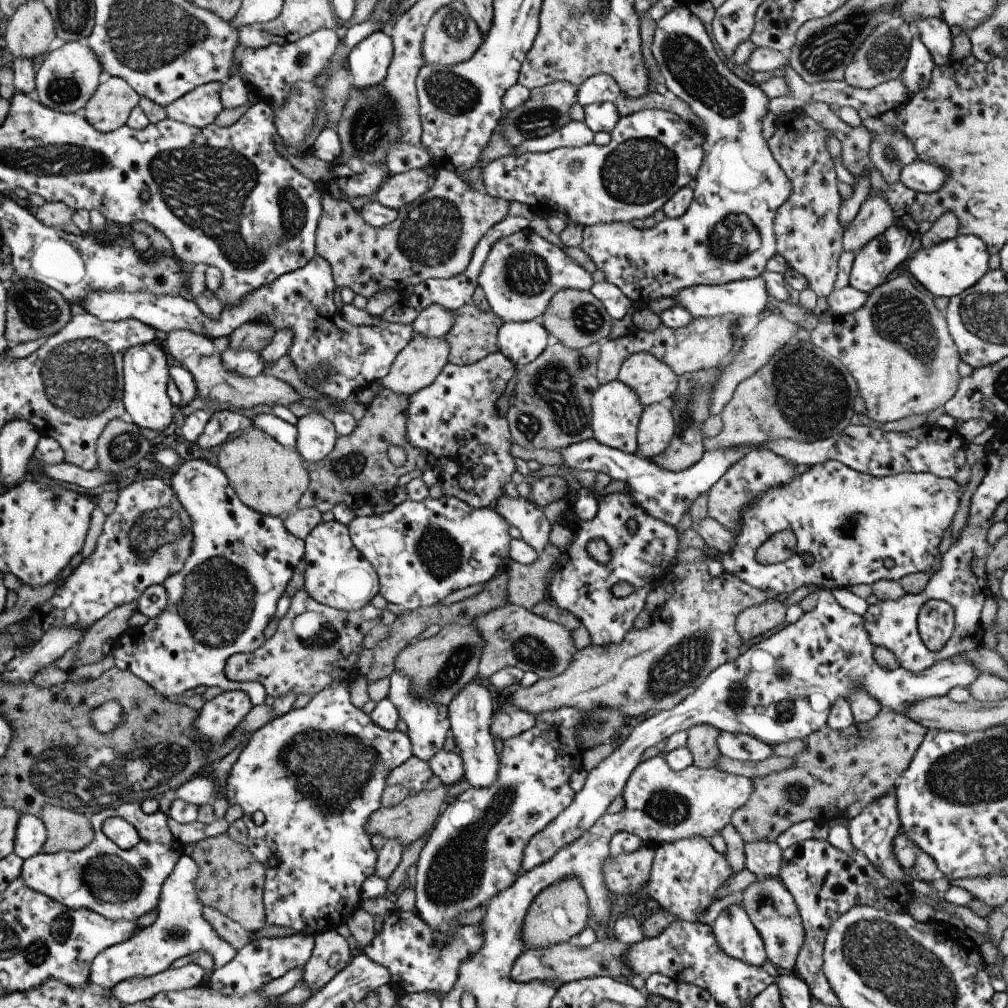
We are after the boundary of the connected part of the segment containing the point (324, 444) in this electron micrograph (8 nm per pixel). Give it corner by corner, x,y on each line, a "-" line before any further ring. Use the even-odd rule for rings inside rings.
320,413
306,414
299,418
297,429
297,452
305,464
316,464
334,450
336,433
334,424

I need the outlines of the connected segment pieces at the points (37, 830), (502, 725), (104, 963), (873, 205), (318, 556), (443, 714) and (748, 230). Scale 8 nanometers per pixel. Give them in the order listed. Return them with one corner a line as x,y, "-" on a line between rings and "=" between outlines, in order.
22,813
16,824
13,853
27,860
41,853
44,842
46,842
46,828
41,818
=
507,699
505,703
495,702
495,705
490,728
493,738
504,741
536,726
536,715
518,710
514,704
508,704
=
187,853
181,855
172,873
162,884
158,906
156,906
158,914
154,924
138,929
132,938
110,946
98,954
90,966
89,981
96,986
110,989
128,978
155,976
171,969
172,962
178,958
200,951
208,952
212,956
213,968
222,968
224,964
231,962
237,950
218,936
218,932
212,929
202,914
204,905
196,889
199,874
200,868
194,862
194,858
=
868,195
862,202
856,218
845,229
843,234
843,251
856,252
862,250
872,238
880,236
884,230
894,225
894,214
890,204
880,196
=
335,520
320,522
304,542
304,589
316,602
337,610
356,611
370,604
379,594
378,574
354,547
346,525
=
394,670
388,678
390,691
386,699
396,706
400,720
404,721
408,726
407,736
412,744
413,756
428,762
434,754
438,754
440,750
443,750
444,742
448,738
448,730
450,730
448,708
440,704
424,702
424,700
412,696
412,682
410,682
410,678
406,674
=
679,4
656,22
652,54
668,91
684,100
704,126
704,160
693,183
693,200
680,218
665,218
653,228
641,224
606,222
584,227
580,249
605,275
605,281
618,286
632,304
649,306
661,298
674,298
676,292
698,285
720,285
760,277
767,262
776,254
774,218
776,210
792,194
792,184
774,160
762,135
762,122
770,99
758,85
748,84
722,63
702,22
687,6

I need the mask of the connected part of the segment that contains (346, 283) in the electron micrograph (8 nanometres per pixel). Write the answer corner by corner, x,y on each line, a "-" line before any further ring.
448,169
437,170
434,180
430,190
426,190
415,202
404,204
396,220
382,227
370,226
349,202
334,200
330,193
322,192
323,212
317,225
315,250
318,256
330,264
337,287
351,288
355,294
369,299
380,290
392,288
402,291
429,279
454,278
466,270
476,244
494,224
506,218
510,202
492,198
484,191
472,188
459,174

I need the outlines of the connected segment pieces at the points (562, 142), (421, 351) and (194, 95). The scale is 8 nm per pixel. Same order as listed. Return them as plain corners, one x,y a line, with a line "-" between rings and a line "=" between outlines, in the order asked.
573,119
558,128
552,134
526,140
524,144
516,146
516,154
525,153
546,153
561,147
582,147
593,143
594,134
588,129
584,122
577,122
=
414,335
410,343
396,356
390,372
385,378
382,378
382,387
392,390
395,394
402,394
410,397
416,394
418,390
430,386
436,376
444,369
448,363
450,348
442,338
424,338
423,336
=
210,82
194,88
165,108
167,118
198,129
215,123
223,110
221,88
220,82

